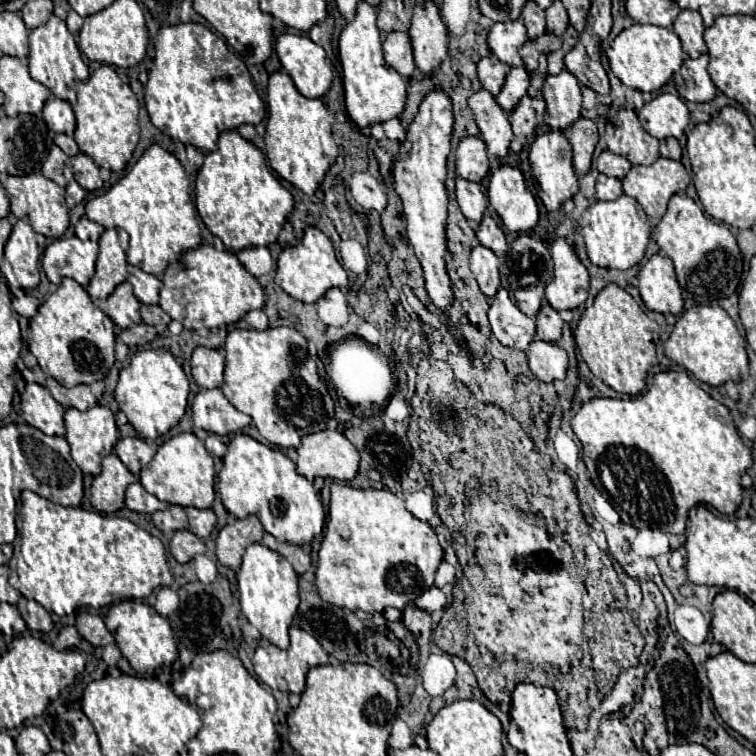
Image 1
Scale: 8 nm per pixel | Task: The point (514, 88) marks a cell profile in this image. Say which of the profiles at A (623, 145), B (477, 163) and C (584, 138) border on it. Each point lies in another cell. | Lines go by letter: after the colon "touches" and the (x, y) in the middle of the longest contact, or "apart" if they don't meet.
A: apart
B: apart
C: apart

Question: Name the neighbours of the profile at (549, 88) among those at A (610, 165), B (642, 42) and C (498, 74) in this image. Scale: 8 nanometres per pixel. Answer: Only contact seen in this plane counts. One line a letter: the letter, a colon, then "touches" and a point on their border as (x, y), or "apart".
A: apart
B: apart
C: apart

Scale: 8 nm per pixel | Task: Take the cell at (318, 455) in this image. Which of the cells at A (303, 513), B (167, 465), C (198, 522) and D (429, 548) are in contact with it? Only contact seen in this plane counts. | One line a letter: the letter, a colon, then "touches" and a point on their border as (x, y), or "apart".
A: touches (302, 474)
B: apart
C: apart
D: touches (341, 481)

